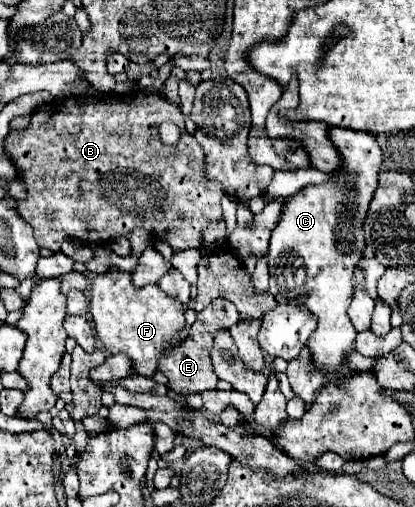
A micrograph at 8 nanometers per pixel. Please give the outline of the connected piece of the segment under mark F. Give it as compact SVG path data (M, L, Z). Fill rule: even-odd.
M113 266L91 280L89 310L103 348L111 354L127 354L133 360L135 372L141 376L155 374L163 350L179 342L177 332L185 324L183 306L177 298L169 298L157 284L137 288L131 282L131 272L123 272Z

